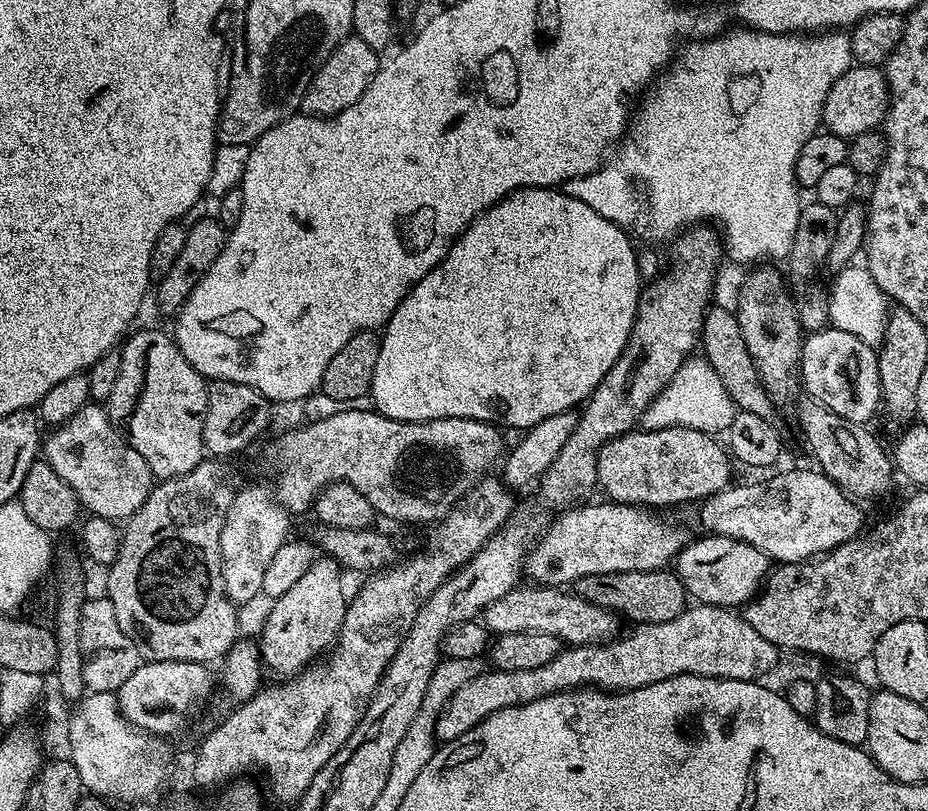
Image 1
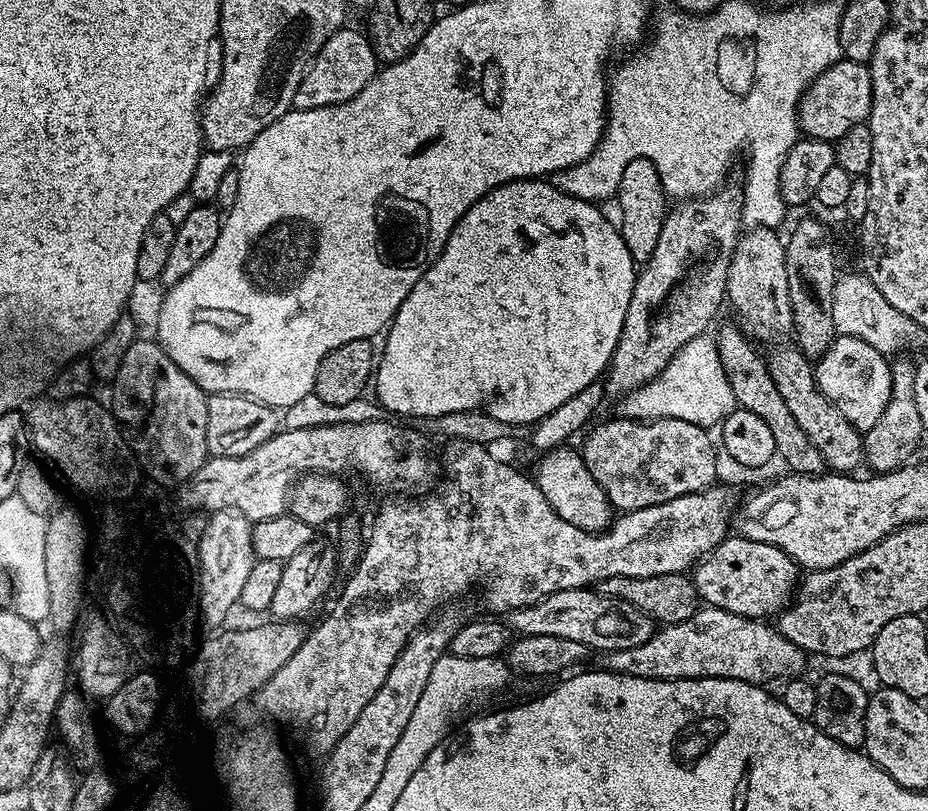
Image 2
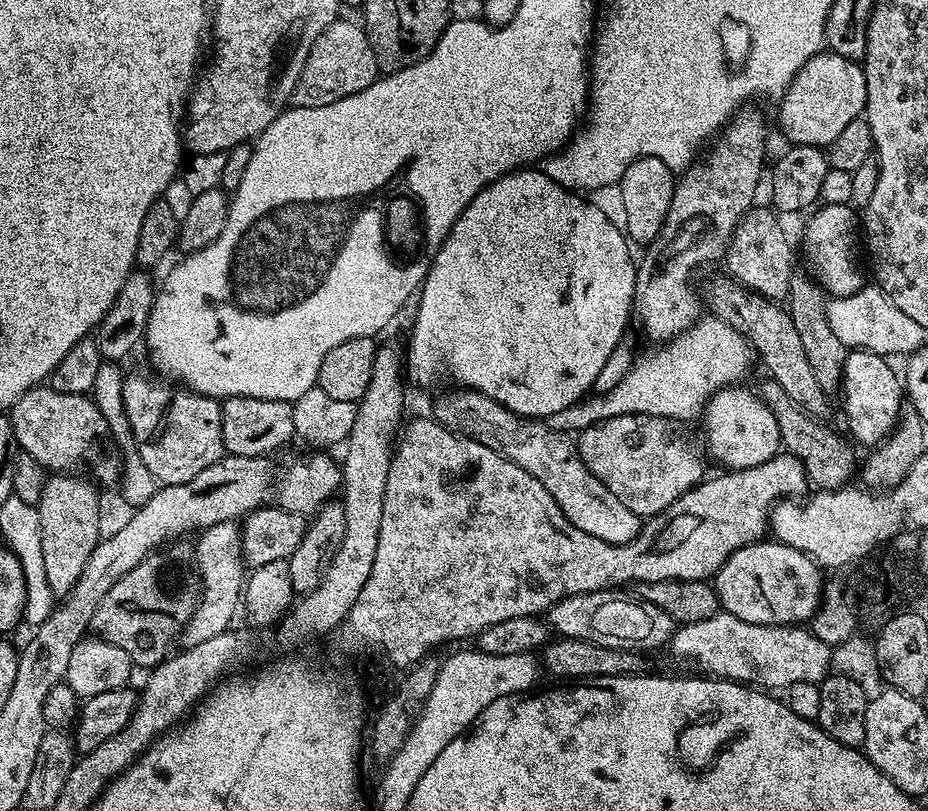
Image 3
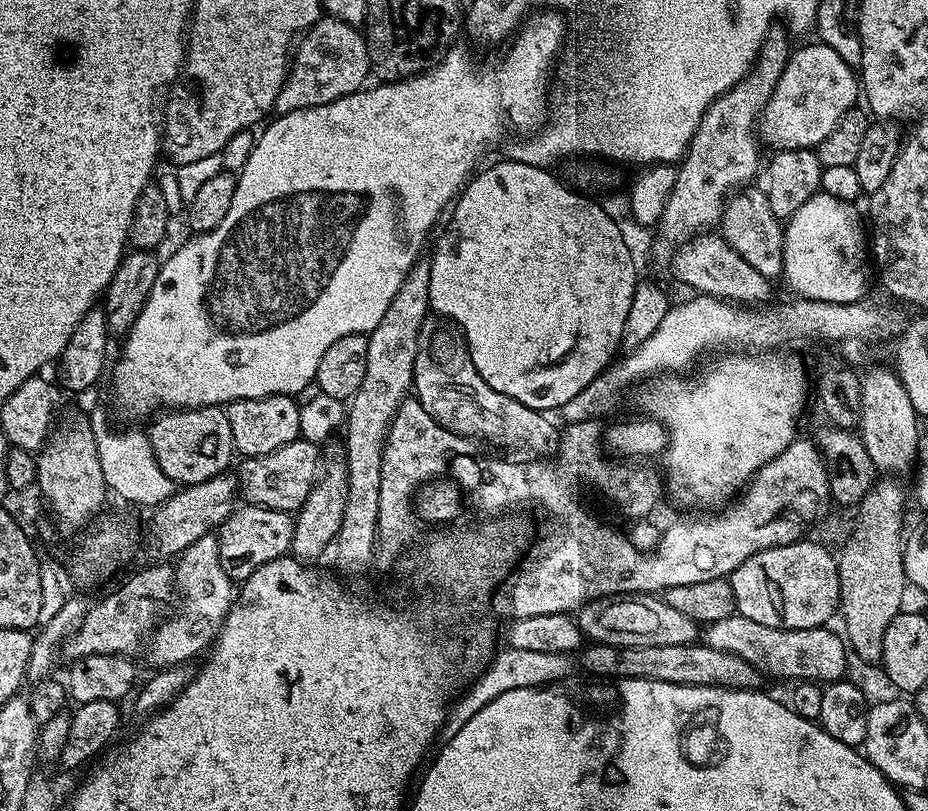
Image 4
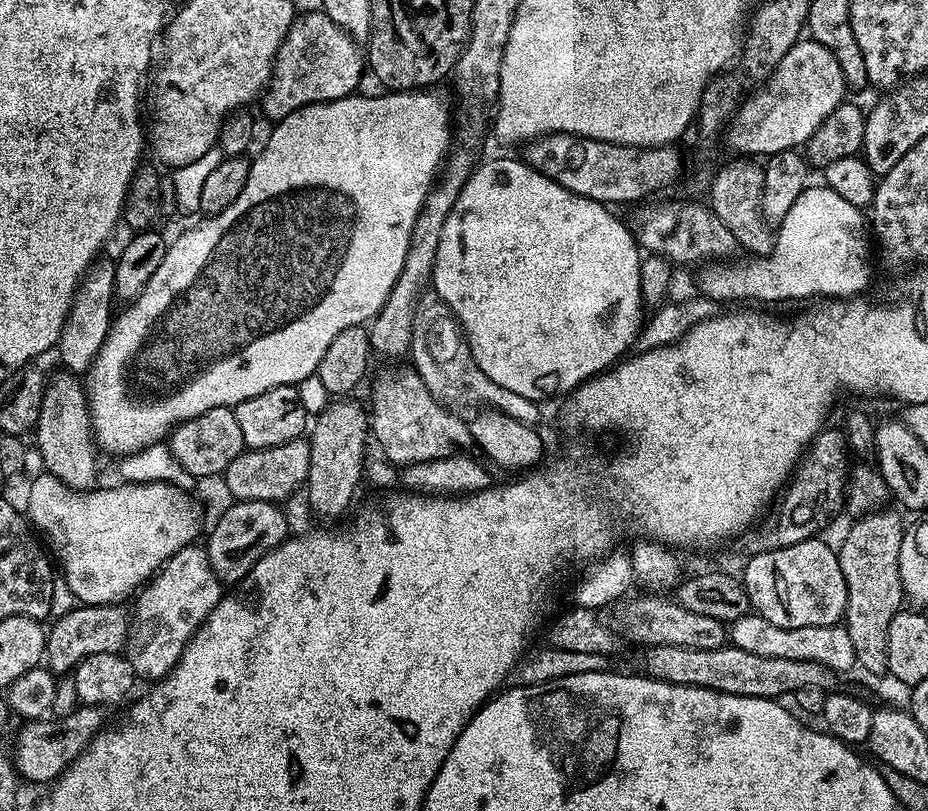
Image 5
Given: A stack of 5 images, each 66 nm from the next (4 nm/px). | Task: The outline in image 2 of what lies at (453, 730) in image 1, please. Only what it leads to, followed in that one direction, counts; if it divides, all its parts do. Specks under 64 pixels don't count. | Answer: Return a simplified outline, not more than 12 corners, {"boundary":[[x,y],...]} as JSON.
{"boundary":[[701,607],[607,667],[767,685],[806,653],[771,623]]}

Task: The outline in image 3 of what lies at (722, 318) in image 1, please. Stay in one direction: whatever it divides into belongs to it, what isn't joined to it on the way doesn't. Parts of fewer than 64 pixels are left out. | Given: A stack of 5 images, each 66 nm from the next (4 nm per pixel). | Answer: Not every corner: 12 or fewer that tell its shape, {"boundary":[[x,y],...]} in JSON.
{"boundary":[[776,380],[758,392],[783,451],[827,490],[851,485],[857,449],[803,412]]}

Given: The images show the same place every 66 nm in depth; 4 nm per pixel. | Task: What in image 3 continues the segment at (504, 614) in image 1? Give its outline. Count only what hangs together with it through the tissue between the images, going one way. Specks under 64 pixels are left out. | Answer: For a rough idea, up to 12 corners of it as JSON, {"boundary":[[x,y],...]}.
{"boundary":[[620,590],[562,598],[553,633],[647,653],[669,643],[674,621]]}

